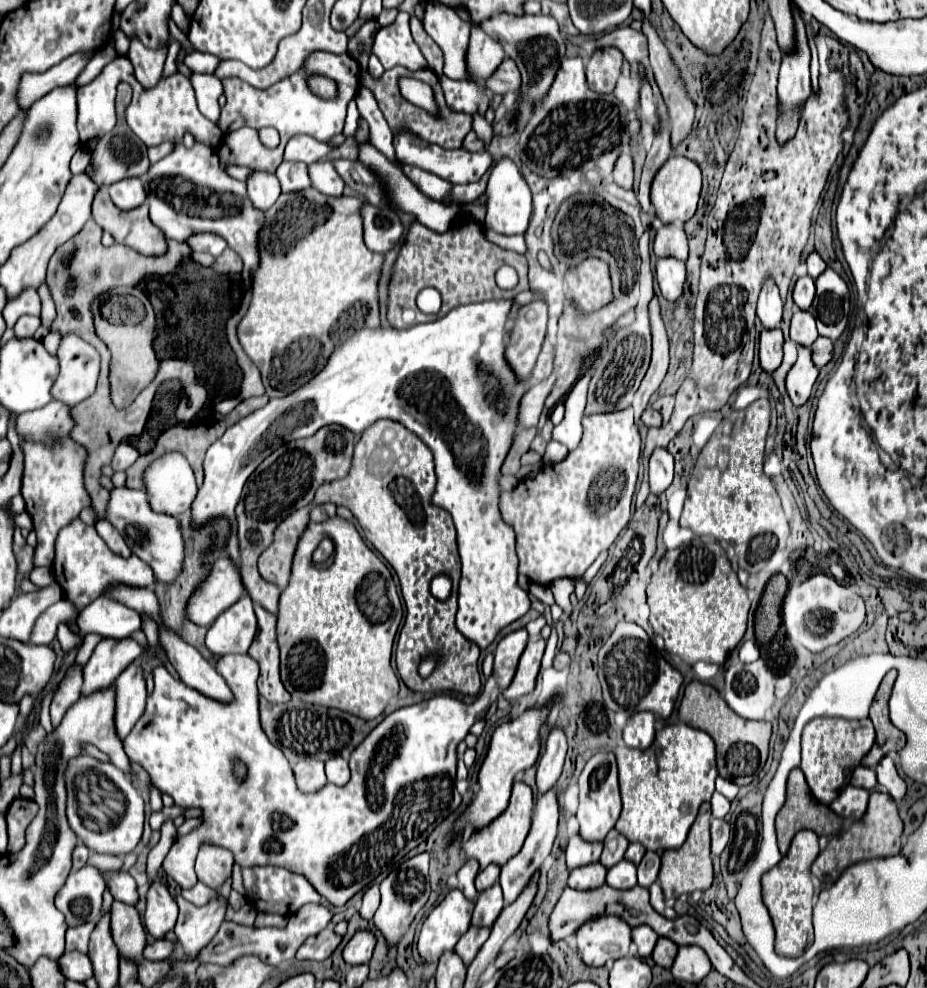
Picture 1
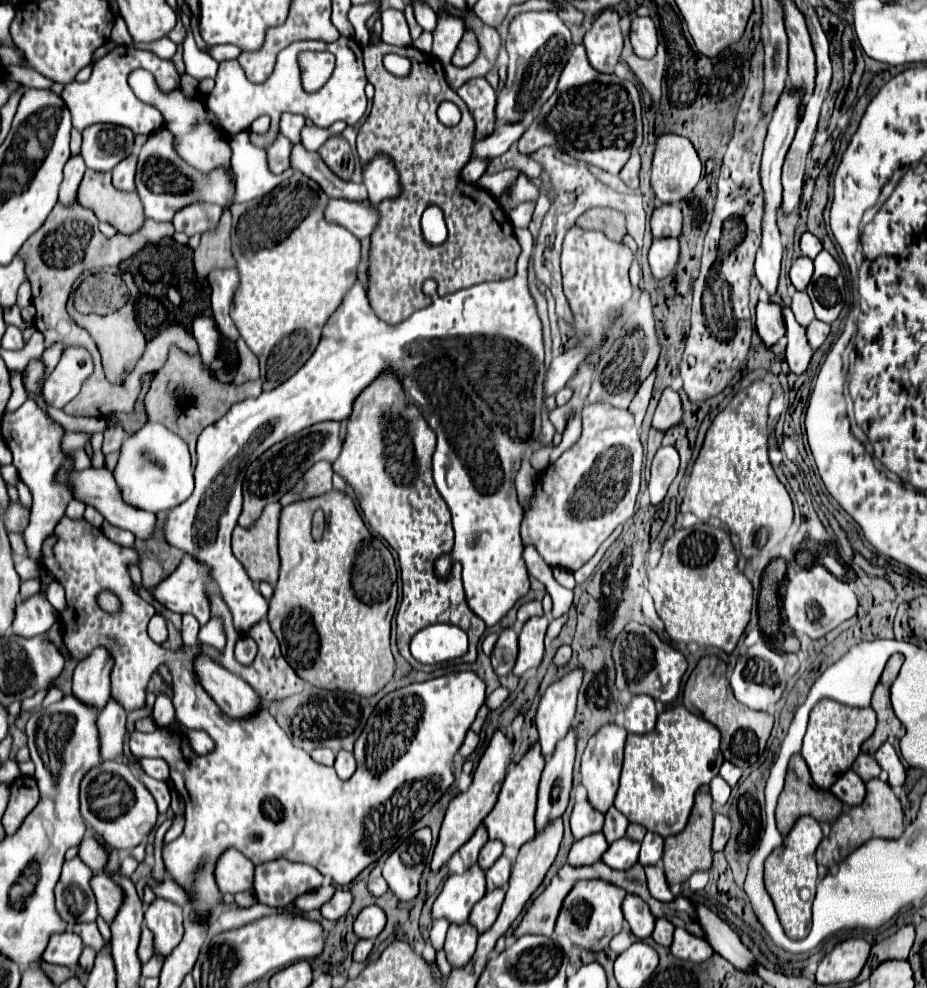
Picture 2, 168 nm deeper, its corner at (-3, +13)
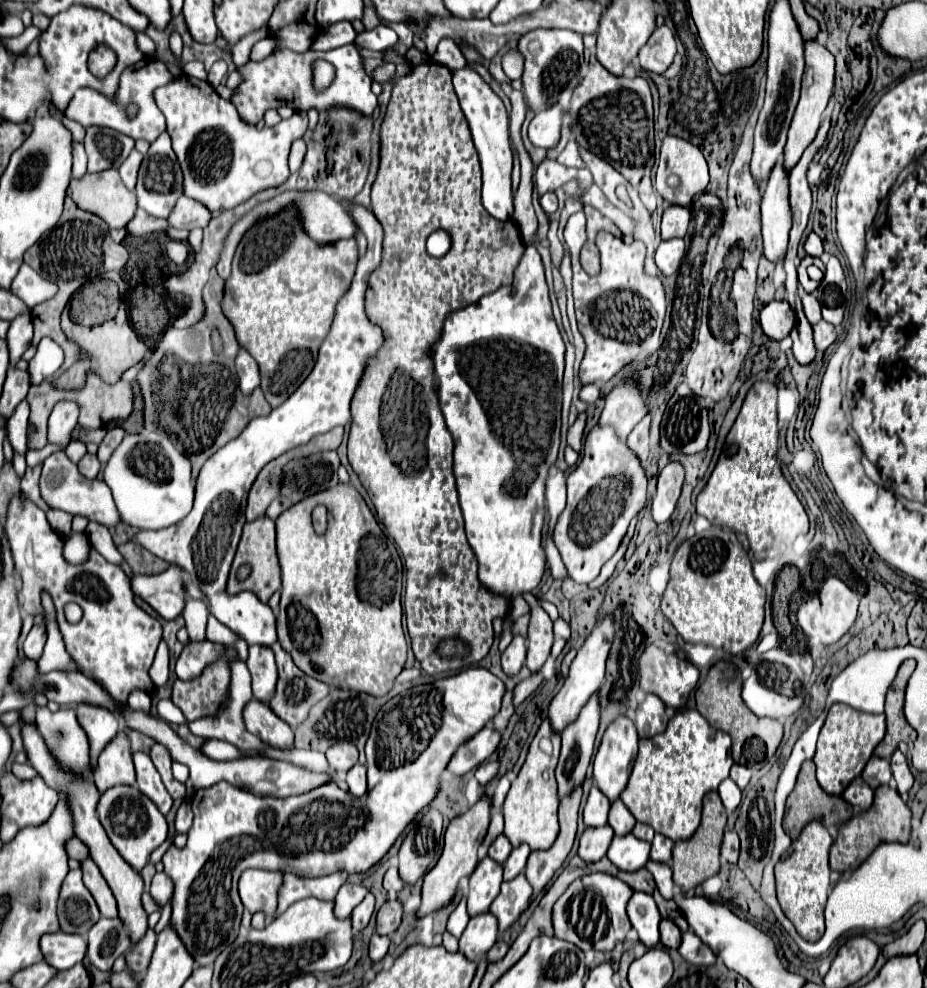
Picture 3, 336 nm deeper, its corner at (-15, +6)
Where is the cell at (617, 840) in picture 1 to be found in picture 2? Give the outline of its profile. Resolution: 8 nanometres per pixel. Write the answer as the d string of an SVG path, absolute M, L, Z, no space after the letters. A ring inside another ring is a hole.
M610 808L606 814L606 822L604 822L604 838L608 844L620 840L626 836L626 828L628 828L628 818L624 814L620 814L616 808Z

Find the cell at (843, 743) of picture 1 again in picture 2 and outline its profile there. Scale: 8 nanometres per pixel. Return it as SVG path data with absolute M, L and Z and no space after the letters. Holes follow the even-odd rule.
M820 700L810 712L810 722L802 746L802 756L812 772L814 784L828 790L844 772L848 772L860 752L862 742L872 736L874 728L876 712L872 708L850 708L834 700Z

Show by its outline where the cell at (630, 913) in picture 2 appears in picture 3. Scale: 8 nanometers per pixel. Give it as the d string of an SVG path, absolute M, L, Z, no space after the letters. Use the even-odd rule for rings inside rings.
M634 891L632 899L628 901L628 917L630 917L632 927L638 931L640 941L646 947L656 947L660 941L658 923L662 921L662 917L658 913L658 907L656 907L652 895Z

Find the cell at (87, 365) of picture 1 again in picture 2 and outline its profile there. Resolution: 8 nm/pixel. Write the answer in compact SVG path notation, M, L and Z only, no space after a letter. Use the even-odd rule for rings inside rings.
M84 346L64 348L58 366L44 382L44 398L56 408L64 408L80 392L84 380L92 372L92 356Z

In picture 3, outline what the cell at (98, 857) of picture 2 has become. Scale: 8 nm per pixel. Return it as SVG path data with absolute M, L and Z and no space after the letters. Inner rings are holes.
M72 837L72 839L68 841L66 851L68 851L68 857L72 857L72 859L76 859L76 861L82 861L82 859L90 857L88 847L86 847L86 845L84 845L80 839L76 839L76 837Z

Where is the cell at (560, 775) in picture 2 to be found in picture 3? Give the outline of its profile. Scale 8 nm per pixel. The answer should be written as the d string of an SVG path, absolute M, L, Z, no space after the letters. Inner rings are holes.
M596 691L588 699L588 703L580 709L580 717L576 717L576 721L572 721L562 731L562 753L560 763L556 767L560 797L568 795L576 785L584 781L598 725L600 725L600 701Z

